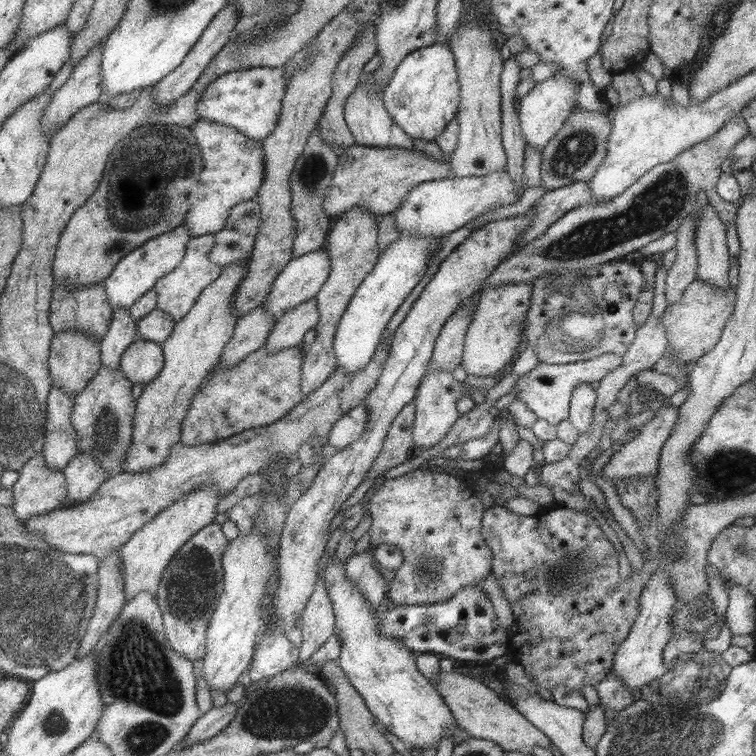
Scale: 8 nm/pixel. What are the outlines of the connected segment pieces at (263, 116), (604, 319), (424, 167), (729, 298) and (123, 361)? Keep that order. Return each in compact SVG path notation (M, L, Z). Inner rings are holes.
M249 67L229 71L213 77L201 91L201 97L195 105L197 117L233 128L250 140L264 140L273 131L286 86L282 67Z
M607 262L597 264L592 268L582 271L554 270L545 272L528 283L503 284L503 286L487 286L481 290L475 304L473 319L465 333L463 341L463 354L461 355L461 368L464 368L466 376L494 376L495 372L503 367L508 367L521 348L533 348L537 354L538 362L549 364L567 364L582 360L591 360L601 354L613 353L619 356L625 354L625 350L634 341L637 326L633 322L632 310L635 301L639 297L637 286L633 286L631 292L623 292L625 302L617 302L617 306L611 306L605 296L603 287L605 280L641 280L641 288L645 285L645 278L639 272L635 264L629 262Z
M362 145L349 146L338 157L328 192L322 203L323 212L329 217L339 216L341 212L347 212L353 206L357 206L375 215L392 214L417 184L449 178L449 176L451 171L448 160L438 162L429 159L415 148L413 151L405 151Z
M695 278L685 287L681 298L663 310L659 322L665 328L668 346L677 362L687 362L692 365L700 356L704 356L705 352L713 348L713 345L717 344L725 323L733 313L735 295L735 289L731 286L727 290L721 290L713 284L707 284L699 278Z
M135 339L122 352L119 360L121 372L132 384L147 384L163 368L161 345L151 340Z

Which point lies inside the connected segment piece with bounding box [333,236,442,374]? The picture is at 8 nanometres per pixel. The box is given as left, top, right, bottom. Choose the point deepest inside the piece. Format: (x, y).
(403, 263)

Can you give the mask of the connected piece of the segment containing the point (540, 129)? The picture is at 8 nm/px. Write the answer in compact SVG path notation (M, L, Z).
M551 76L542 82L535 83L525 96L517 100L518 128L521 130L521 137L524 140L524 147L541 151L547 142L555 137L559 128L569 117L571 111L577 107L577 80L561 78L561 76Z

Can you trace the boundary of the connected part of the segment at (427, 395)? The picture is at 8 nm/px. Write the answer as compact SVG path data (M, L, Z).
M431 372L424 374L418 384L416 396L413 398L415 414L411 421L413 433L411 433L412 446L410 456L416 456L420 451L435 446L451 428L451 424L457 420L459 414L455 408L455 402L461 398L463 382L456 381L451 372Z

